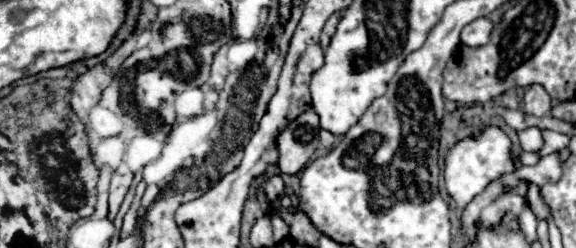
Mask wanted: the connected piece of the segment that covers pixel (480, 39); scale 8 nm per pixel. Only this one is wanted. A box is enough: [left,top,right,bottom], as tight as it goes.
[460,17,494,47]

